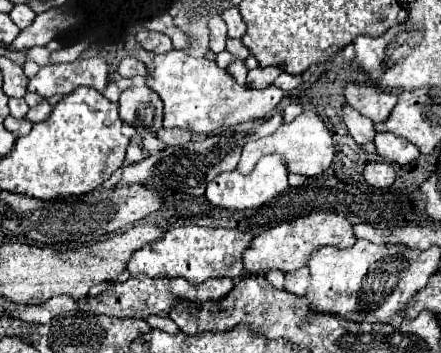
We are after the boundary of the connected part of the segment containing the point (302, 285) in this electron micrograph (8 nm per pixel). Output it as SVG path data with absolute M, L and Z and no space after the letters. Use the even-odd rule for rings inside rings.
M306 267L294 271L294 273L288 273L286 277L286 291L290 293L296 293L296 295L304 295L306 293L306 287L308 287L308 271Z

